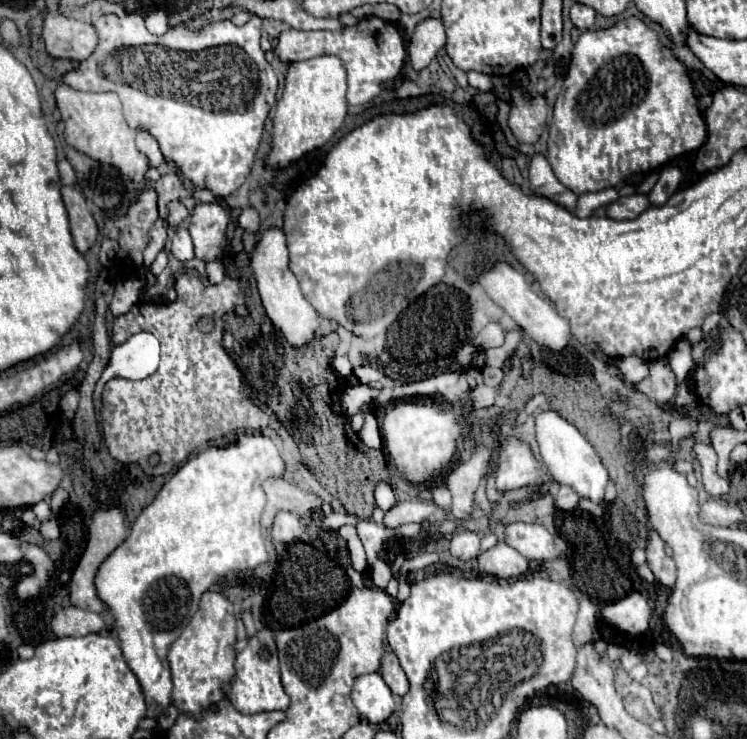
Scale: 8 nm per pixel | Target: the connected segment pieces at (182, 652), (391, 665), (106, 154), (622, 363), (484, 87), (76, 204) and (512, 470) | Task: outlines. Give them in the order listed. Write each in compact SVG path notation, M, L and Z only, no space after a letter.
M204 593L200 609L184 627L184 633L170 645L168 663L172 671L172 705L178 711L200 717L200 713L224 697L222 683L232 677L234 645L236 643L236 615L234 605L220 593Z
M386 651L382 655L382 667L380 667L380 675L384 677L386 685L390 687L390 691L394 695L406 695L408 691L408 679L406 679L406 673L402 671L400 667L400 661L398 657L392 653L392 651Z
M62 83L56 87L56 103L66 127L64 139L68 145L76 147L78 151L90 155L104 165L116 167L122 177L128 177L132 181L144 181L144 173L150 165L148 159L136 149L136 131L126 125L116 93L86 93Z
M630 355L630 357L616 357L612 359L616 363L616 367L622 371L622 375L636 383L636 381L642 381L646 375L648 375L648 365L644 359L636 357L636 355Z
M468 73L468 83L470 87L478 89L478 91L490 91L492 89L492 79L480 73Z
M62 187L62 199L68 211L70 219L70 233L74 239L74 245L80 253L86 253L98 237L96 221L84 201L84 197L74 187Z
M510 435L500 443L498 449L498 469L496 469L496 489L500 491L512 491L530 487L536 489L542 485L548 485L552 481L550 473L542 467L540 459L534 455L530 445Z

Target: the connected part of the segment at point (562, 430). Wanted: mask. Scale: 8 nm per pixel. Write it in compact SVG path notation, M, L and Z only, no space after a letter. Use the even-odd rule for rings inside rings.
M554 409L540 411L534 417L534 421L536 421L536 443L540 447L542 461L548 467L548 471L552 473L554 481L558 481L560 485L572 487L580 497L586 497L594 503L602 503L604 487L608 485L610 477L608 477L608 471L604 469L604 465L600 463L598 453L586 441L586 437Z

